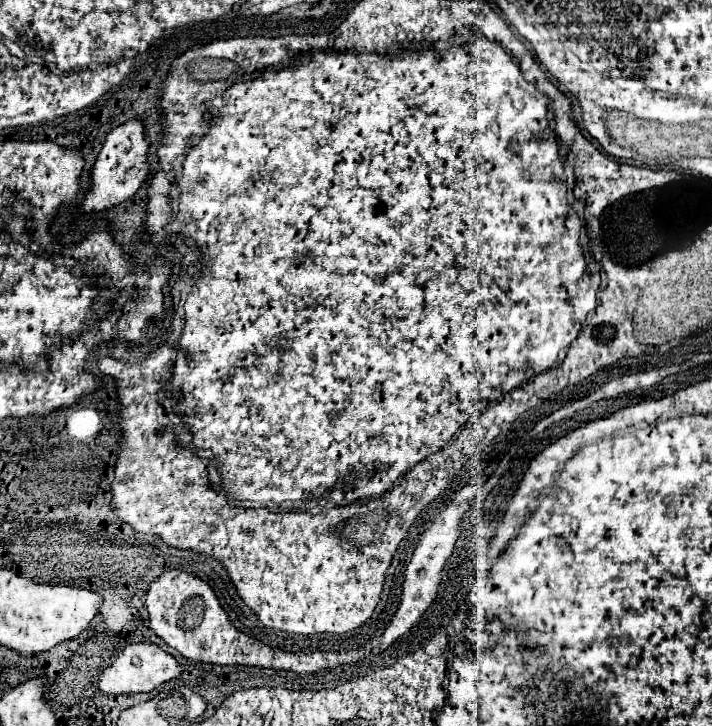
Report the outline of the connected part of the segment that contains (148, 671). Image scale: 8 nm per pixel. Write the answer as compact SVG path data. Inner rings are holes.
M141 642L141 644L131 644L127 646L113 662L111 668L107 668L101 674L99 688L109 694L135 694L135 692L151 692L153 688L161 686L163 682L169 682L181 674L179 662L161 650L157 644L151 642Z

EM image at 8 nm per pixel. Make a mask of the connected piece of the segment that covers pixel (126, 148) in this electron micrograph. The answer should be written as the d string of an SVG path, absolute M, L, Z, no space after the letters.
M131 118L129 122L117 126L111 130L105 138L103 150L97 156L97 162L93 166L93 186L89 194L83 200L83 210L85 212L99 212L105 208L111 208L115 204L125 202L131 198L147 180L151 174L153 166L149 162L149 144L147 144L147 134L145 134L145 122L139 118Z

